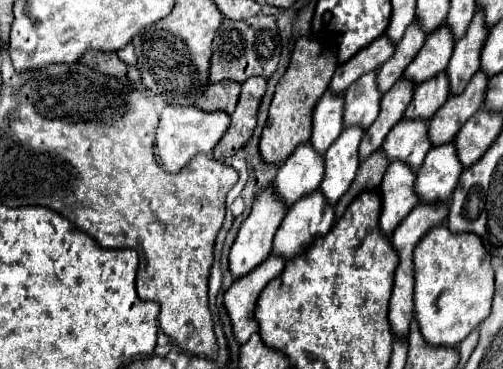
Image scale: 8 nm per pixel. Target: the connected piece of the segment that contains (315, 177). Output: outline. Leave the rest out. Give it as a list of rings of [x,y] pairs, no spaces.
[[[309,143],[299,145],[287,161],[277,171],[273,181],[275,191],[283,197],[283,201],[291,207],[303,195],[319,189],[319,183],[325,175],[325,159],[323,155],[315,153]]]

